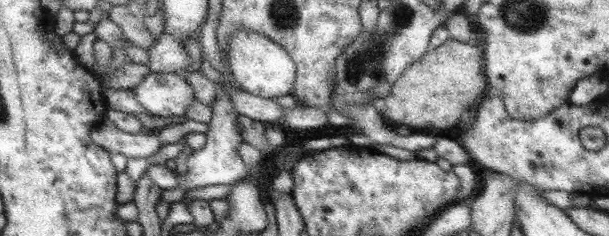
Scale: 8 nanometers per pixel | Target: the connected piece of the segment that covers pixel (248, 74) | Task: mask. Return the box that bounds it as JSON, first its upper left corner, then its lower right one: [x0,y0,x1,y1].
[226,28,295,99]

